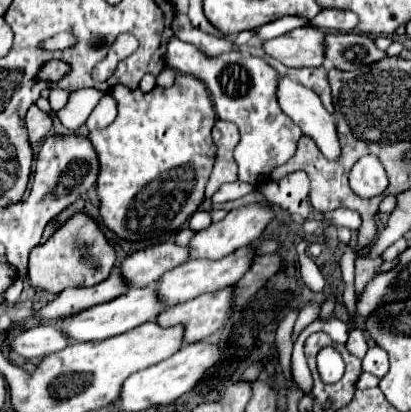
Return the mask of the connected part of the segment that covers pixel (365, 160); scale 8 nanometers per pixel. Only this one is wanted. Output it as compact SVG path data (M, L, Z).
M364 155L350 171L349 183L357 195L372 198L384 192L388 179L382 163L374 155Z

